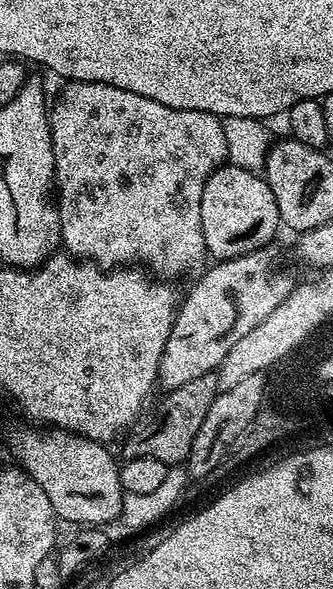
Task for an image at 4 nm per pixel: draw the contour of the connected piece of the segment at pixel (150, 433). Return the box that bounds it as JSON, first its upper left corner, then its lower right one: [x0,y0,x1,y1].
[124,372,219,466]

